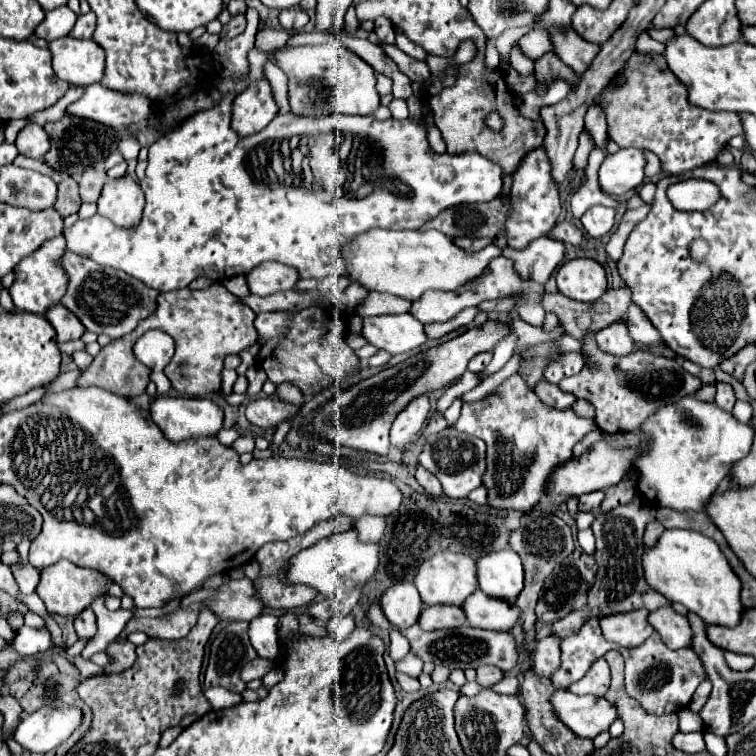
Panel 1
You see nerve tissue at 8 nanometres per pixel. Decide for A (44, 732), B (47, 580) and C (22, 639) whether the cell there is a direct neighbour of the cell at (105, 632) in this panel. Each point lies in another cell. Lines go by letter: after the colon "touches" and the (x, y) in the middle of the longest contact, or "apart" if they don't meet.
A: apart
B: touches (95, 600)
C: apart

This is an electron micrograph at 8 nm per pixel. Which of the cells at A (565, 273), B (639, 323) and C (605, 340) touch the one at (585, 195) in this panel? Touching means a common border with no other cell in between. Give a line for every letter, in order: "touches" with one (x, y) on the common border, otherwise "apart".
A: apart
B: apart
C: apart

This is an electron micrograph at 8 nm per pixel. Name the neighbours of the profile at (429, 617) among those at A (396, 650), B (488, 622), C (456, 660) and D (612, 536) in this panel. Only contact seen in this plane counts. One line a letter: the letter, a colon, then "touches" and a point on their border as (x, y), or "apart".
A: apart
B: touches (464, 615)
C: touches (439, 628)
D: apart

